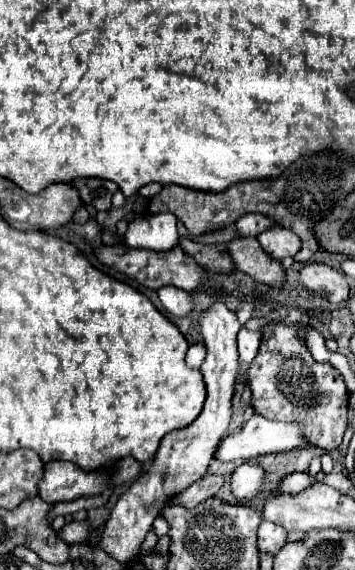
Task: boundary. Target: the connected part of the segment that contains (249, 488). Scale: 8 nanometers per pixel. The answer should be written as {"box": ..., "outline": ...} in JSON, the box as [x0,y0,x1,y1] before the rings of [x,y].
{"box":[230,461,266,503],"outline":[[[252,461],[238,465],[230,473],[230,489],[236,495],[236,499],[240,499],[244,503],[250,503],[258,495],[262,495],[264,475],[266,475],[266,471]]]}

